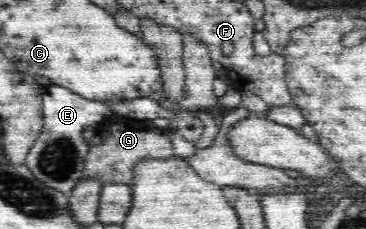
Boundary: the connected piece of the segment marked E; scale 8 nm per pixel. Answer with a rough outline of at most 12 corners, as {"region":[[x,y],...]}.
{"region":[[55,84],[25,164],[69,199],[84,178],[81,134],[113,112]]}

